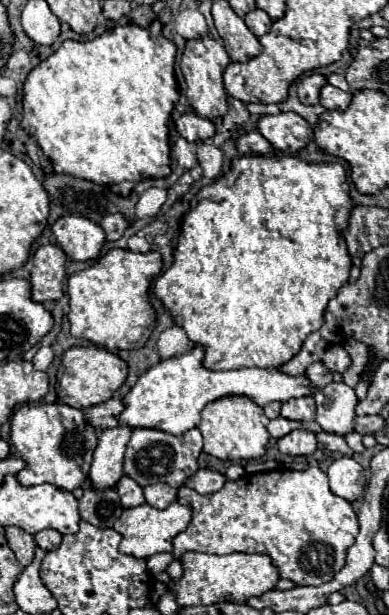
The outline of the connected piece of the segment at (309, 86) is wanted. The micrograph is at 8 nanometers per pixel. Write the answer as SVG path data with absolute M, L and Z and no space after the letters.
M311 73L311 75L301 77L297 83L297 95L299 95L301 103L317 105L319 103L319 91L325 83L327 83L325 75L319 75L319 73Z

